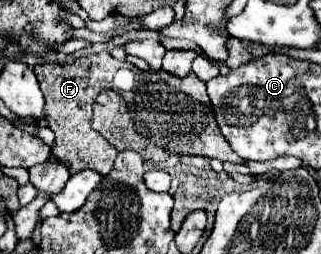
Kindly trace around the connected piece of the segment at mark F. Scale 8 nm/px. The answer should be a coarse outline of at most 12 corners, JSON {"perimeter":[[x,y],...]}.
{"perimeter":[[110,51],[36,65],[52,155],[108,173],[116,149],[92,103],[128,67]]}

